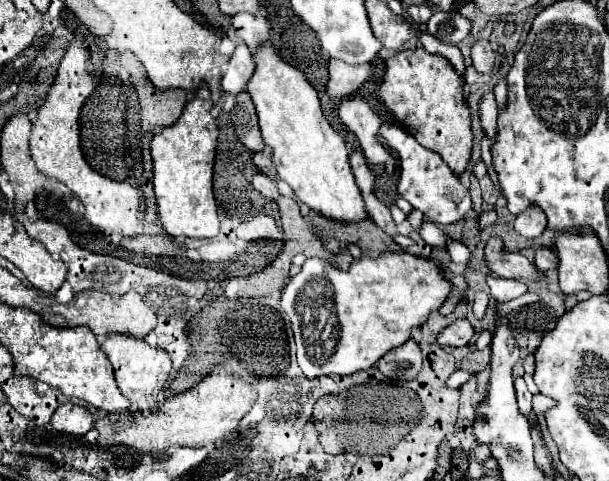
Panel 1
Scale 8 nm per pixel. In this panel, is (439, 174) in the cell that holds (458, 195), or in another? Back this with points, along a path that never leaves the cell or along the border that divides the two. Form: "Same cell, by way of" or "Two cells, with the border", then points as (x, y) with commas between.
Same cell, by way of (451, 184)

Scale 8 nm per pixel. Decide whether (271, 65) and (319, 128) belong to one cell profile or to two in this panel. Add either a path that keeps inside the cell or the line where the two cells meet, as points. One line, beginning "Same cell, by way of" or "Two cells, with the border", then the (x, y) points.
Same cell, by way of (280, 100)

